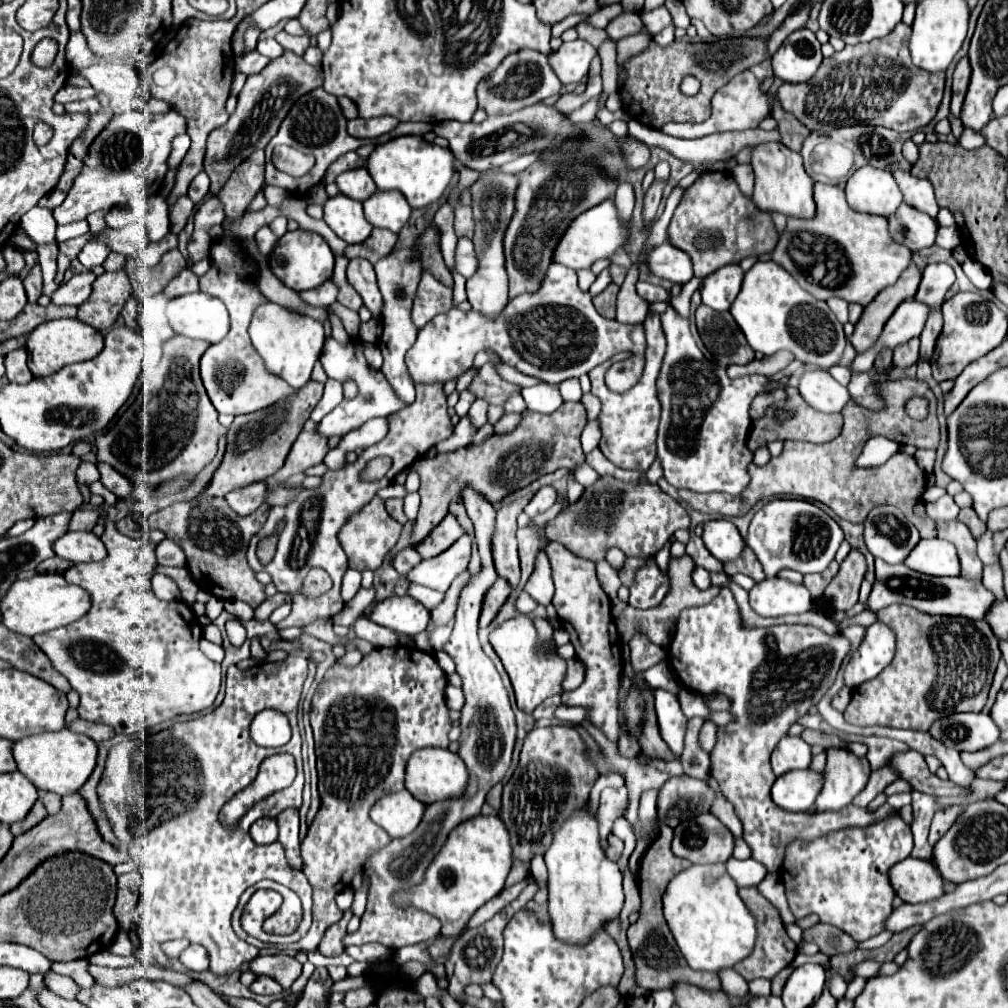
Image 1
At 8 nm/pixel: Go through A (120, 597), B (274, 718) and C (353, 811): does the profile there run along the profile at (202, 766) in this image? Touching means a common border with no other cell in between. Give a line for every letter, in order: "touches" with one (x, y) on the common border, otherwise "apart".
A: touches (136, 734)
B: touches (251, 722)
C: touches (312, 896)

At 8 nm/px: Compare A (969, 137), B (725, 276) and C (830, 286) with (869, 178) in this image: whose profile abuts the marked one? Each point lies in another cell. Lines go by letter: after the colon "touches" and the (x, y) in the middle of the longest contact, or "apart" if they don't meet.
A: apart
B: apart
C: touches (857, 210)

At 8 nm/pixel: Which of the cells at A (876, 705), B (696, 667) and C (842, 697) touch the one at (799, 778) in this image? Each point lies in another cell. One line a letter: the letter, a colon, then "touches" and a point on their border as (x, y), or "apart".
A: apart
B: touches (779, 806)
C: apart

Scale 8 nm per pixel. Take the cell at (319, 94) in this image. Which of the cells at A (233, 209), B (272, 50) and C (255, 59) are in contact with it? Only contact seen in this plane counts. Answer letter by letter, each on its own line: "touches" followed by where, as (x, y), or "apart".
A: touches (265, 164)
B: apart
C: apart

